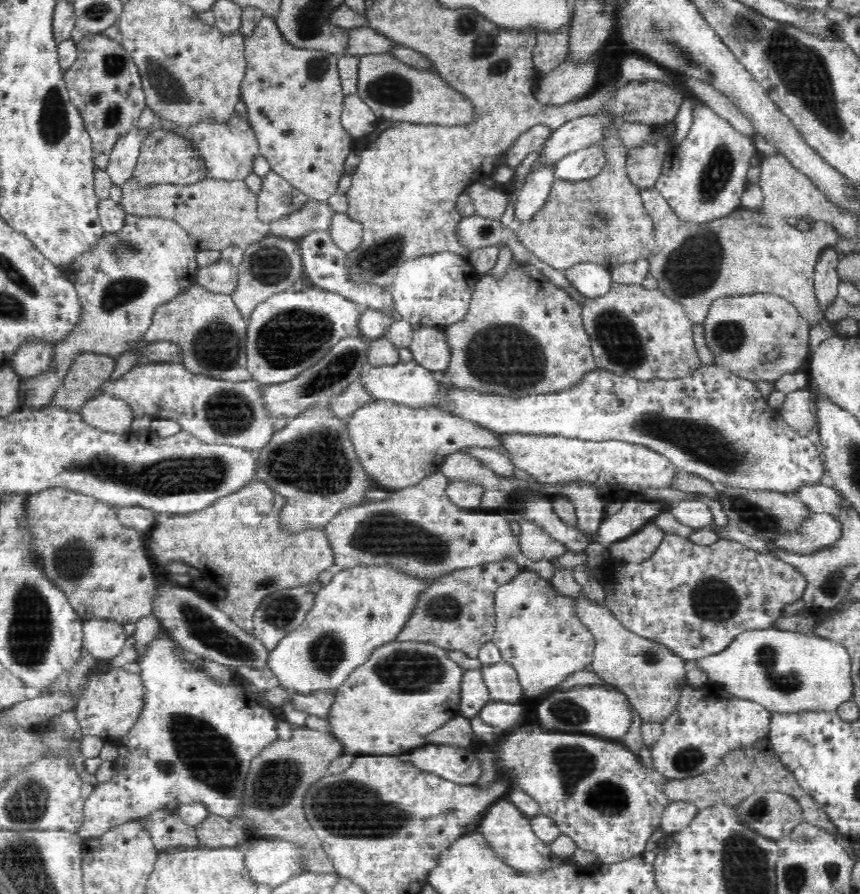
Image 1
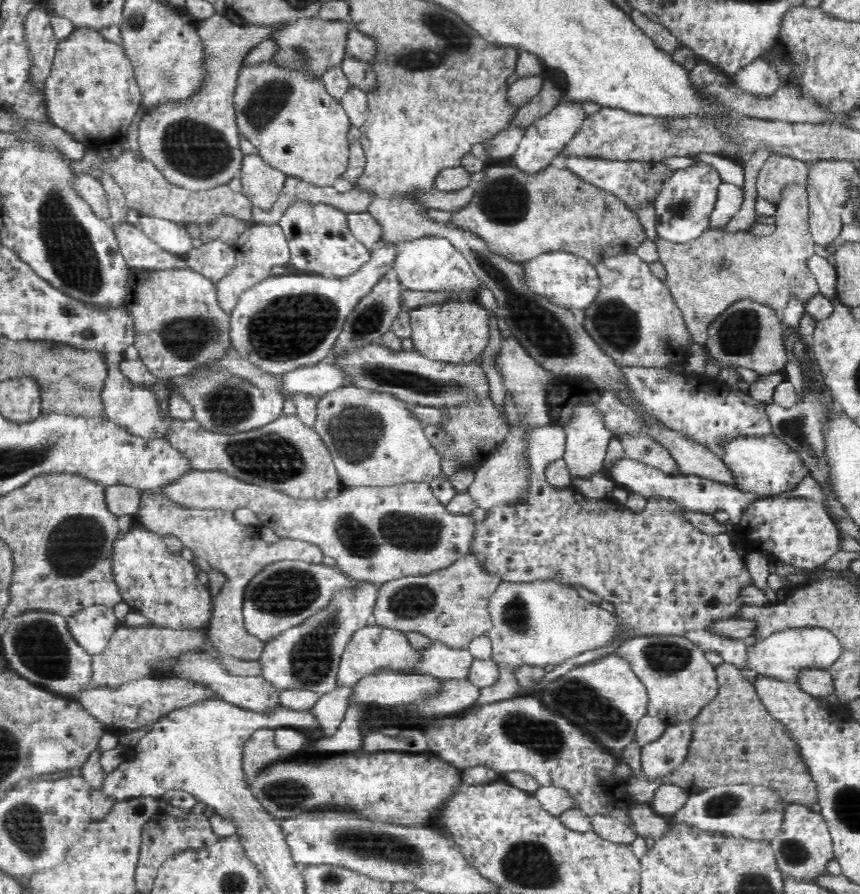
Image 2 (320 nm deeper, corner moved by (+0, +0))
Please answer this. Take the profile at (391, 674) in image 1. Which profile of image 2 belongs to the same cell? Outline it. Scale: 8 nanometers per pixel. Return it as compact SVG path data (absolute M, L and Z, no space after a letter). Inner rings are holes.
M368 624L353 634L345 652L341 654L337 686L339 688L354 688L361 678L384 667L390 667L392 671L400 671L404 674L418 673L416 666L420 662L422 662L422 651L414 650L410 646L404 632Z

